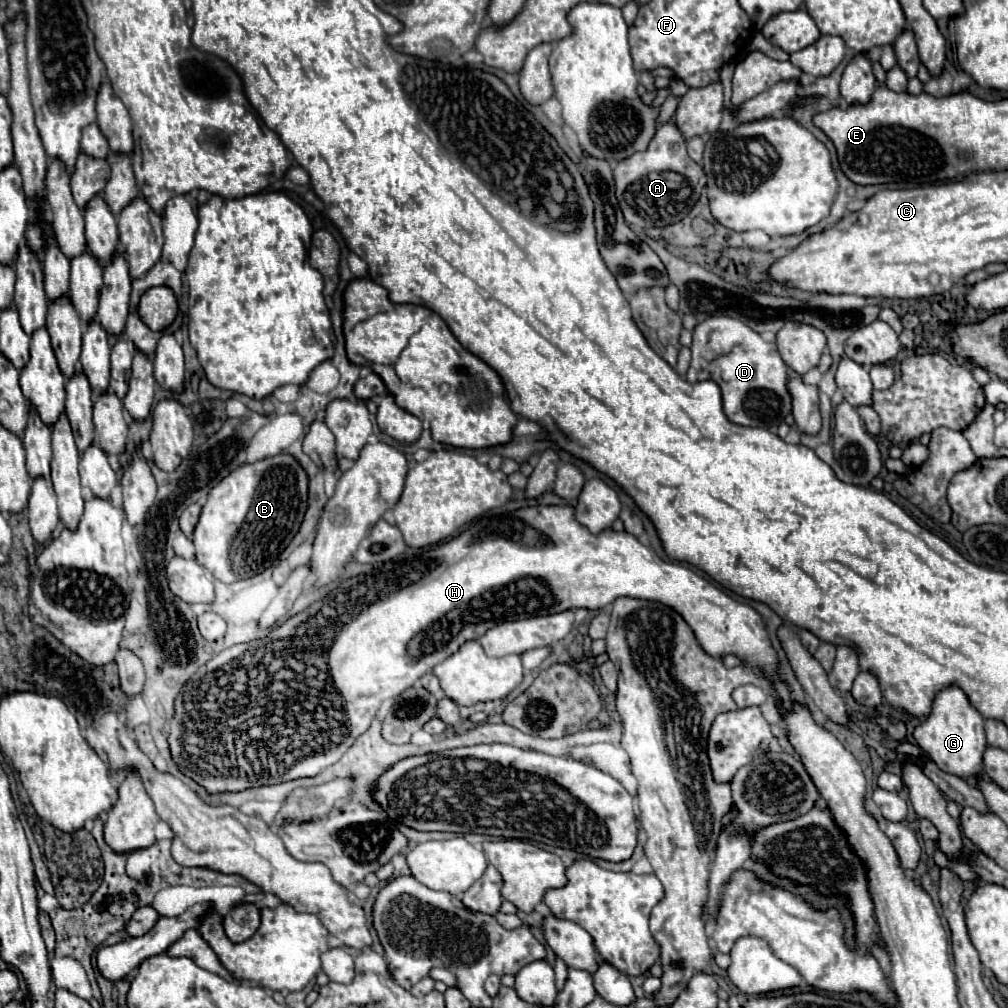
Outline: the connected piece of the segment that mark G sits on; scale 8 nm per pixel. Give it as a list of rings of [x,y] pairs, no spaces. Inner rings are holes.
[[[947,687],[939,691],[933,703],[933,711],[921,725],[917,725],[913,733],[919,747],[931,757],[933,763],[957,777],[971,779],[983,773],[983,751],[987,749],[985,741],[985,719],[981,713],[969,703],[965,693],[957,687]]]

